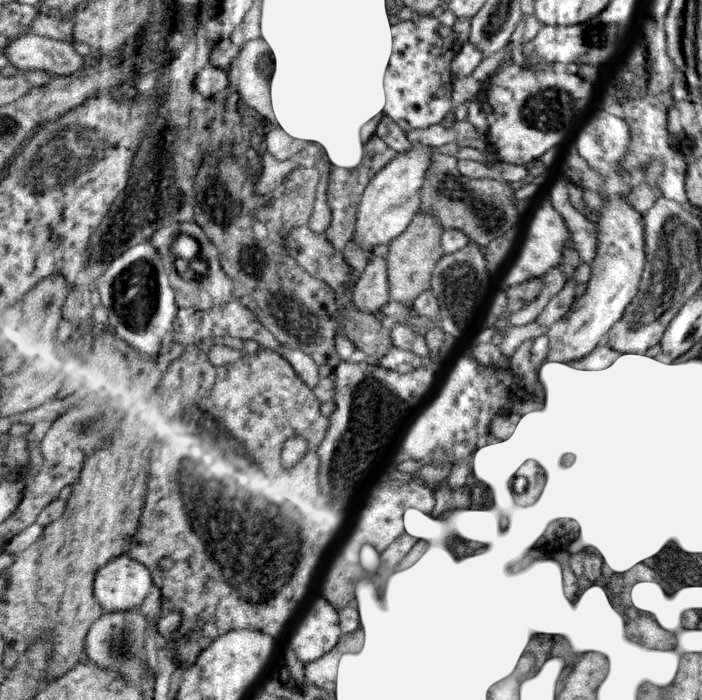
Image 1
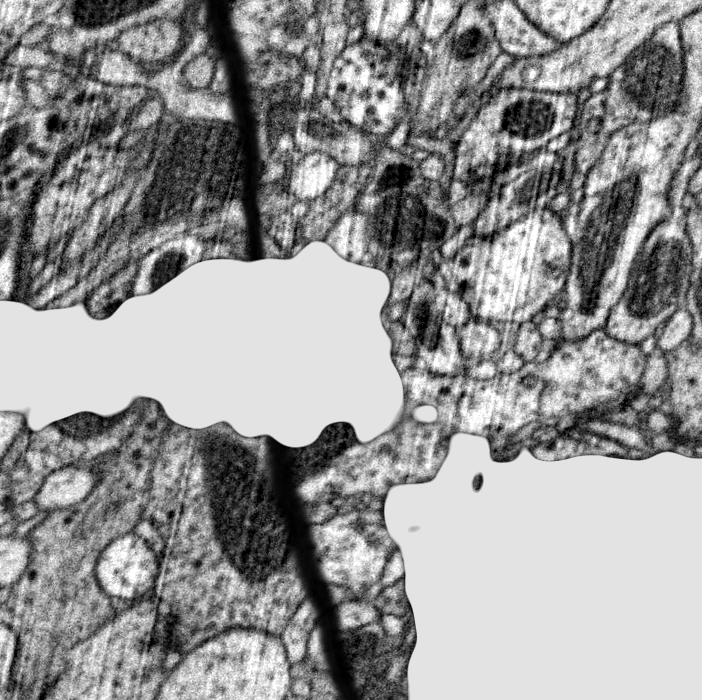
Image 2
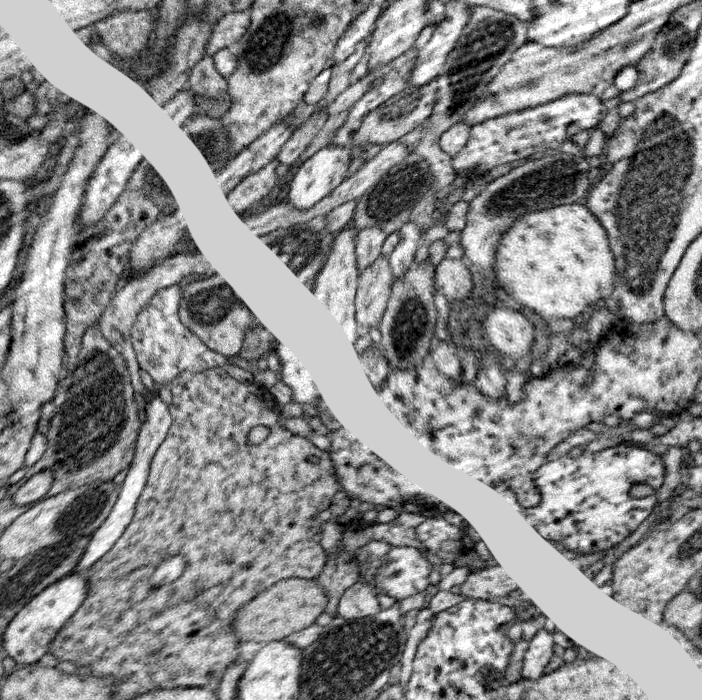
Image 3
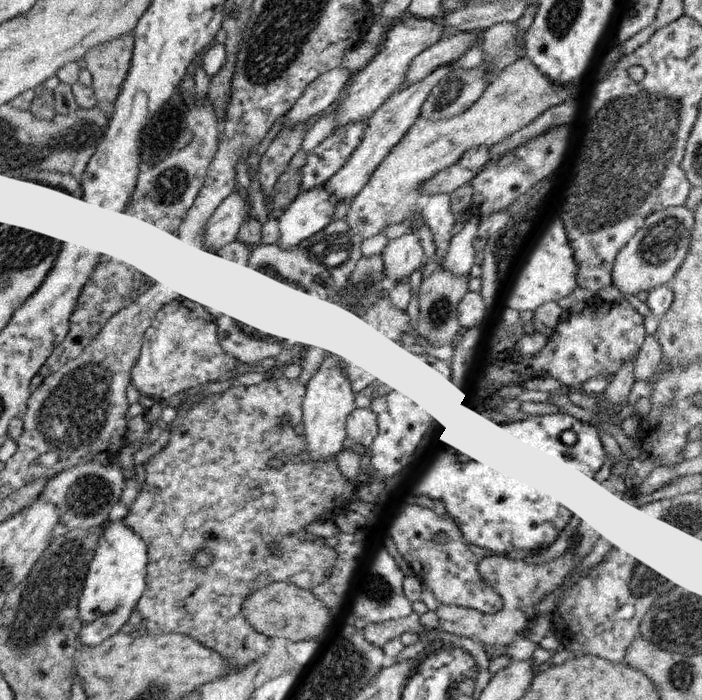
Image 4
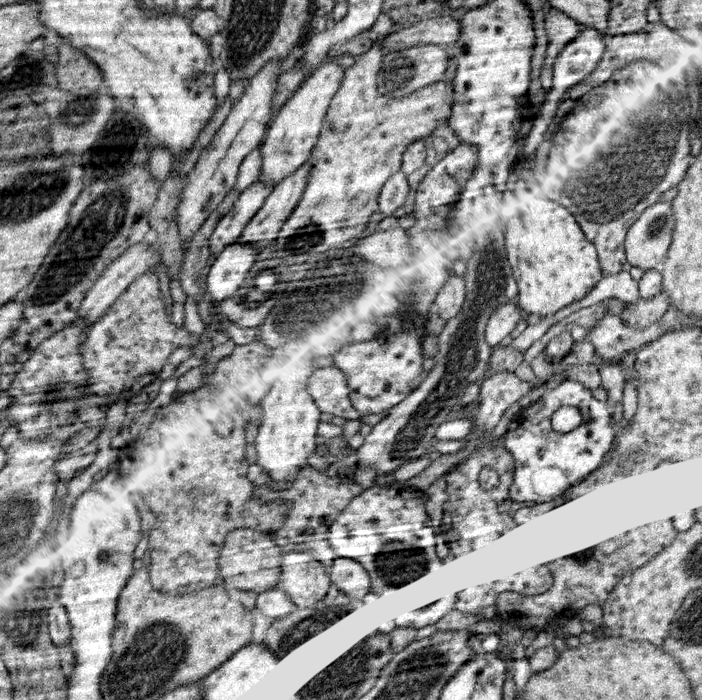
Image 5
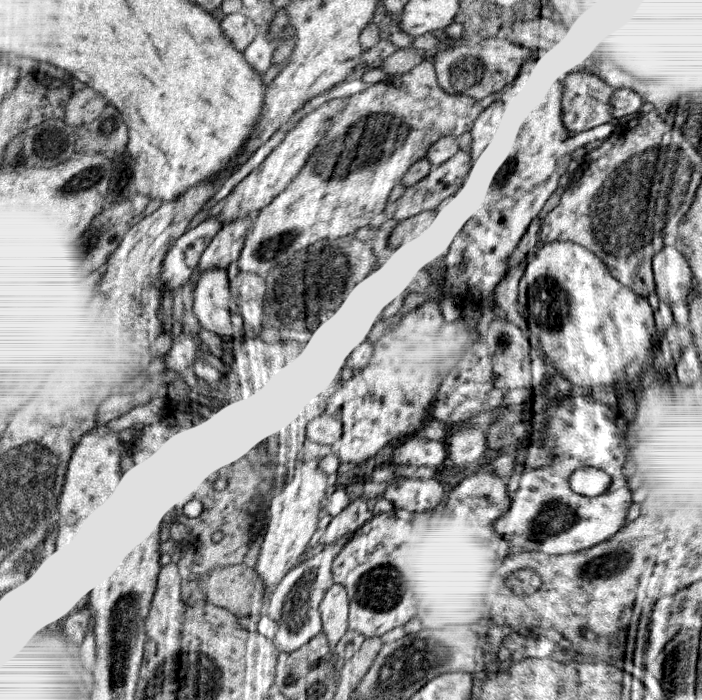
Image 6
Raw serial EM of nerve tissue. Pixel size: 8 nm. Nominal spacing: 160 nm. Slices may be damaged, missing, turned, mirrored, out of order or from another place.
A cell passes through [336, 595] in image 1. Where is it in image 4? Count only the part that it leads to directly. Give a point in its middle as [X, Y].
[283, 611]

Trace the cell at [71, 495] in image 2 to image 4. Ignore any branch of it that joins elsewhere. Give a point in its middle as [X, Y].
[86, 496]

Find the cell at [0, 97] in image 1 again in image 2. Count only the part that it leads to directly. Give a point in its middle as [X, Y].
[8, 98]

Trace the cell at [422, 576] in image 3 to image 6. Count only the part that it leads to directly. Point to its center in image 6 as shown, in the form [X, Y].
[380, 556]

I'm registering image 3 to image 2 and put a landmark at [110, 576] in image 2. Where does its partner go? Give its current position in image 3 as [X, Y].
[15, 634]

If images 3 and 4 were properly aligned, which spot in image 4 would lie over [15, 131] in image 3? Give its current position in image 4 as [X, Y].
[52, 128]

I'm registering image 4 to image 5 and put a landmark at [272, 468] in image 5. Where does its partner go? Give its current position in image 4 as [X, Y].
[285, 522]

